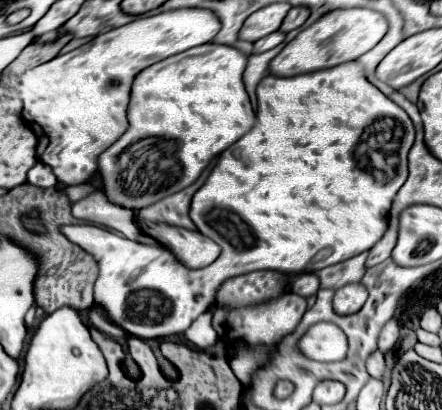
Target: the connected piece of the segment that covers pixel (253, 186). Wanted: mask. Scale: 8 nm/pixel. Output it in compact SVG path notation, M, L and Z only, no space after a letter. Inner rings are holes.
M346 62L328 68L328 70L318 70L312 74L302 74L302 76L292 76L292 78L280 78L280 76L266 76L258 88L258 108L256 108L256 124L254 128L242 136L236 144L232 144L230 148L226 148L220 154L218 164L214 166L214 170L210 172L208 180L204 182L204 186L194 194L192 198L192 208L190 208L190 218L194 220L196 228L206 234L208 238L212 238L216 244L222 246L222 254L218 256L218 260L214 260L210 266L200 268L200 270L190 270L184 264L180 264L174 254L170 254L168 248L162 246L144 246L138 244L134 240L128 240L120 234L114 234L110 230L104 230L102 226L62 226L62 234L72 242L72 244L80 244L82 250L86 250L88 254L92 254L98 262L98 278L94 282L94 304L100 306L104 310L104 314L110 318L110 322L114 322L116 326L120 326L124 332L128 332L130 336L136 336L140 340L152 340L152 338L168 338L168 336L176 336L182 334L194 318L198 318L202 312L212 310L214 300L216 300L216 292L222 286L222 282L226 282L228 278L236 278L240 274L248 274L248 272L256 272L256 270L280 270L280 272L316 272L320 268L338 264L342 260L348 260L360 252L366 252L374 246L376 240L380 240L380 236L386 232L388 228L388 212L392 206L392 200L396 196L396 192L400 190L400 186L406 182L408 178L408 152L414 144L414 126L412 120L408 118L408 114L396 106L390 98L386 98L376 86L372 86L366 76L360 70L358 62ZM370 126L386 126L384 130L368 130Z

